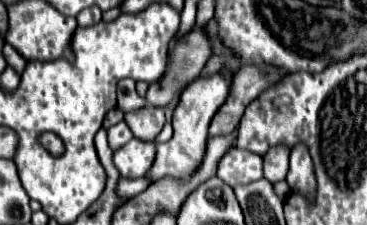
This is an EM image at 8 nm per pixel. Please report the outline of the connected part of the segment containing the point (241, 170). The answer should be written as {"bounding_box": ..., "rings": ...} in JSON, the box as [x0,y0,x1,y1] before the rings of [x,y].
{"bounding_box":[218,148,264,186],"rings":[[[230,148],[226,156],[218,164],[218,178],[222,178],[228,186],[238,186],[238,184],[252,184],[260,178],[264,178],[262,170],[262,156],[240,150],[240,148]]]}

